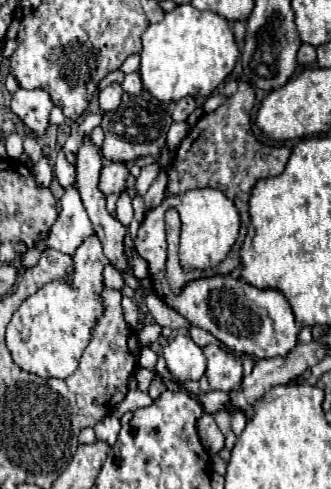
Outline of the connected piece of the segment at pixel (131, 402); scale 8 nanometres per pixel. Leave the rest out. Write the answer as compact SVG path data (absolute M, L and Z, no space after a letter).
M130 390L126 394L126 398L112 410L112 414L120 418L124 412L130 412L130 410L136 410L136 408L142 408L142 406L150 406L150 404L152 404L152 398L146 392Z

